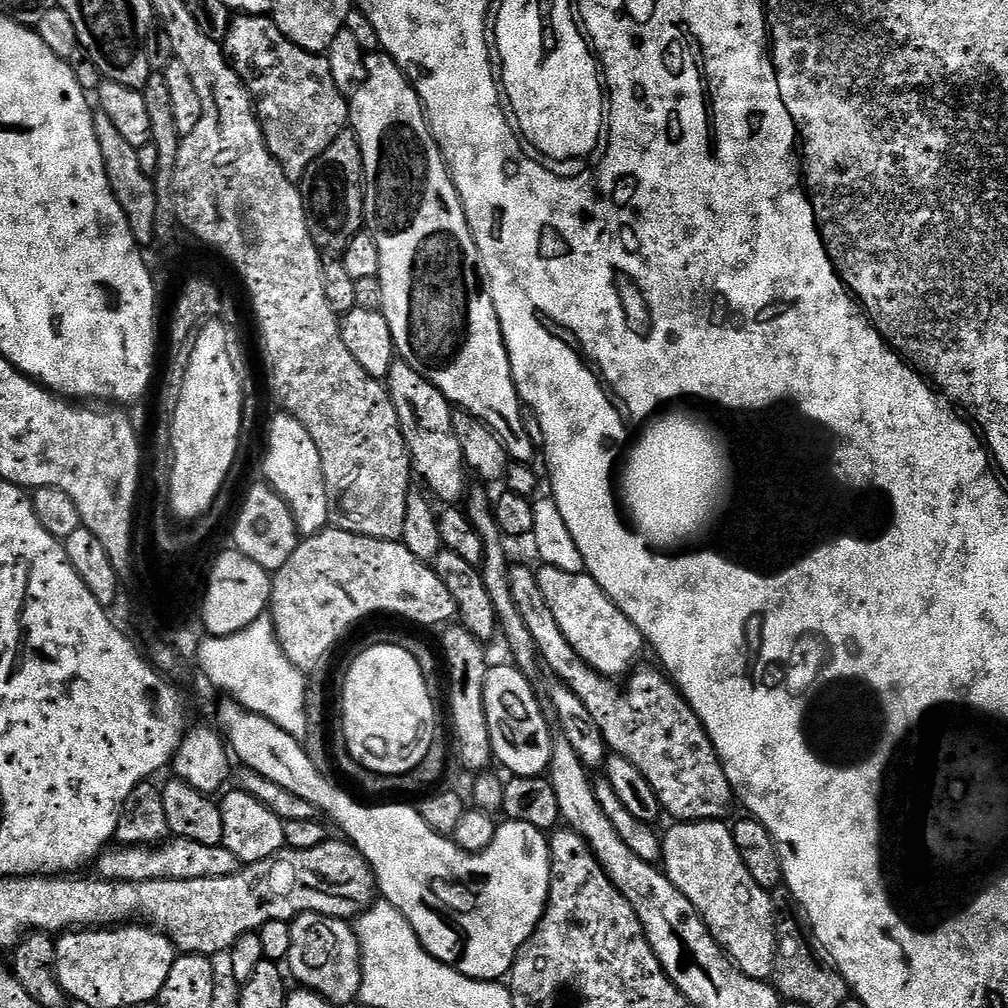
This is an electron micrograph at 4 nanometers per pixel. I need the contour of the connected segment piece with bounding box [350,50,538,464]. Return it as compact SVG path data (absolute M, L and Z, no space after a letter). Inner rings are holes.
M381 50L367 53L364 61L366 62L366 78L360 89L350 98L350 128L356 133L364 159L364 222L367 231L371 232L374 242L378 242L379 279L382 286L381 309L386 322L390 322L390 334L396 343L399 359L414 366L414 370L418 370L418 374L422 374L422 378L426 378L434 386L438 386L438 390L448 399L449 404L474 414L479 420L486 422L486 426L490 426L490 430L494 430L494 434L506 446L509 457L515 463L532 464L535 461L535 456L536 459L538 456L538 445L530 442L526 429L522 427L522 401L512 377L510 358L504 345L504 335L500 329L498 314L494 310L492 295L488 293L485 281L478 271L480 255L476 249L460 195L452 184L452 177L448 175L448 166L444 162L444 156L440 152L440 147L436 145L432 129L428 126L428 117L424 115L424 106L420 102L420 95L416 92L413 81L404 75L404 71L392 61L387 52Z

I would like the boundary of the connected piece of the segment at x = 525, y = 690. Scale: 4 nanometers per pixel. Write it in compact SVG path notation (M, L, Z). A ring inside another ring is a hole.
M505 662L497 666L489 667L486 674L486 686L484 687L484 705L486 706L486 722L490 730L490 742L492 743L492 755L497 765L508 771L513 777L543 777L550 766L552 757L553 729L548 729L548 720L536 701L536 692L532 689L533 681L525 676L519 668Z

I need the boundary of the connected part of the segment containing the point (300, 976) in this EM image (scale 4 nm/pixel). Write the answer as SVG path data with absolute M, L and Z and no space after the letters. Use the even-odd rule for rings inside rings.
M304 912L291 921L290 954L287 971L309 992L316 992L333 1006L348 1004L360 995L362 970L360 969L360 943L353 925L337 916L323 916Z

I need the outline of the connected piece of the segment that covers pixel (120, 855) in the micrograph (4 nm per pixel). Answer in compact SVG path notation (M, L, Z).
M169 838L163 844L126 848L109 846L94 861L95 875L102 880L118 882L150 882L151 880L173 880L174 882L190 882L194 878L226 878L239 872L240 861L226 850L223 844L218 846L202 846L202 842L177 840Z

